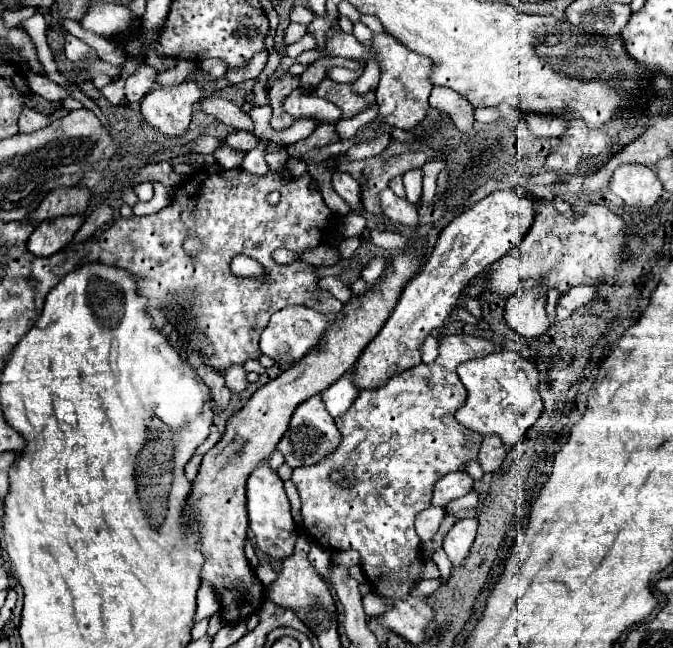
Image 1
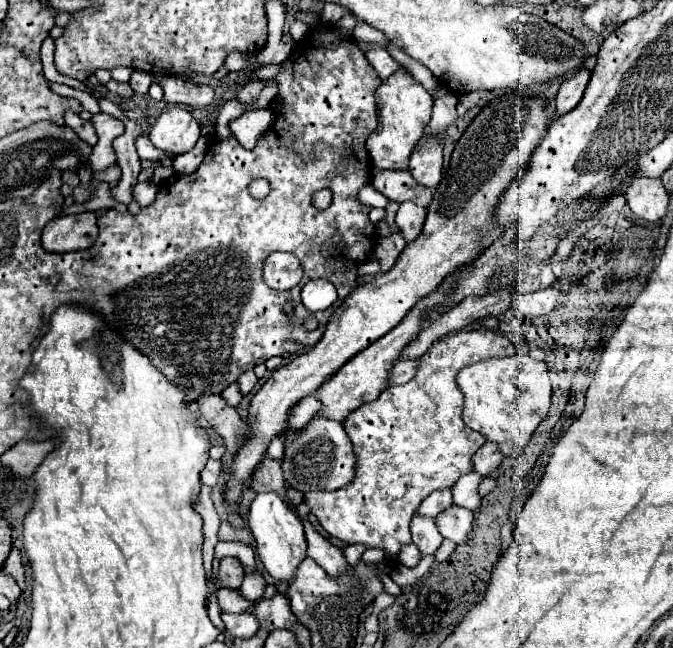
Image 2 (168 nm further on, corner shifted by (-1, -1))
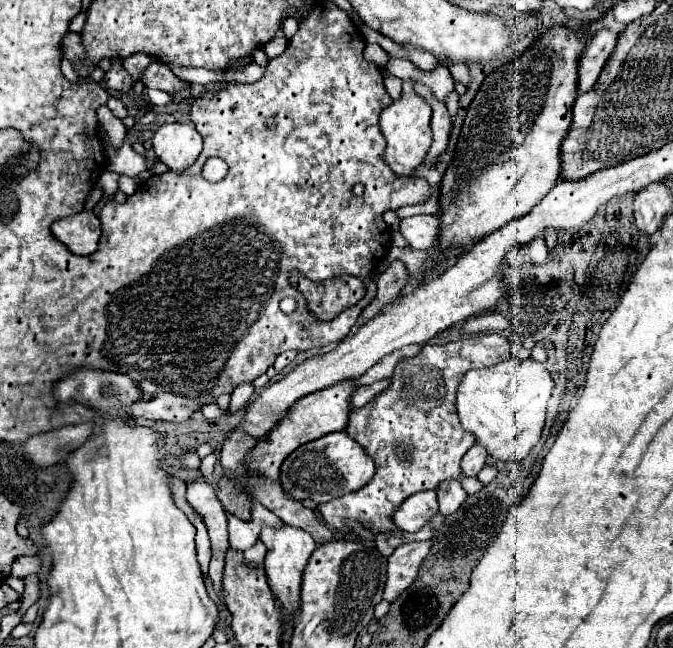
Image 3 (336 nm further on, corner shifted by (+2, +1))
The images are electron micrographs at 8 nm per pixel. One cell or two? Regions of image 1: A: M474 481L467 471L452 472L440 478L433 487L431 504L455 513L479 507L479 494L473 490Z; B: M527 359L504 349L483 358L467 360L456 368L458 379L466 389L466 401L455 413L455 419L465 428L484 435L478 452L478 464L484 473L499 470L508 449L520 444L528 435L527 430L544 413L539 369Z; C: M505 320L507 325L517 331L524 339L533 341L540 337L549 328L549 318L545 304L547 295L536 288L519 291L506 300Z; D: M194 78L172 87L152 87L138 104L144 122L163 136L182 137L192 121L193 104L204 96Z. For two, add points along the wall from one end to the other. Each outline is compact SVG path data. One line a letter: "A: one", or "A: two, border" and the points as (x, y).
A: two, border (472, 490), (453, 499), (444, 509)
B: two, border (484, 435), (495, 434), (508, 448)
C: one
D: one

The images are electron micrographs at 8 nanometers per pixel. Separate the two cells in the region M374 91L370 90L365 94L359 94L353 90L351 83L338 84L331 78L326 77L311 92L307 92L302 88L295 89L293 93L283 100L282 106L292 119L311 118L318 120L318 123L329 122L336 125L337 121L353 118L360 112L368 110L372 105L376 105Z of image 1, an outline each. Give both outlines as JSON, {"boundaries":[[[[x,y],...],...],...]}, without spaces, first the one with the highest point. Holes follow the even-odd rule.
{"boundaries":[[[[326,77],[310,93],[338,106],[341,109],[341,120],[345,120],[376,105],[374,91],[370,90],[365,94],[359,94],[353,90],[351,83],[338,84]]],[[[297,88],[282,102],[284,110],[292,119],[316,119],[318,123],[333,123],[341,120],[341,109],[335,104],[313,96],[302,88]]]]}

